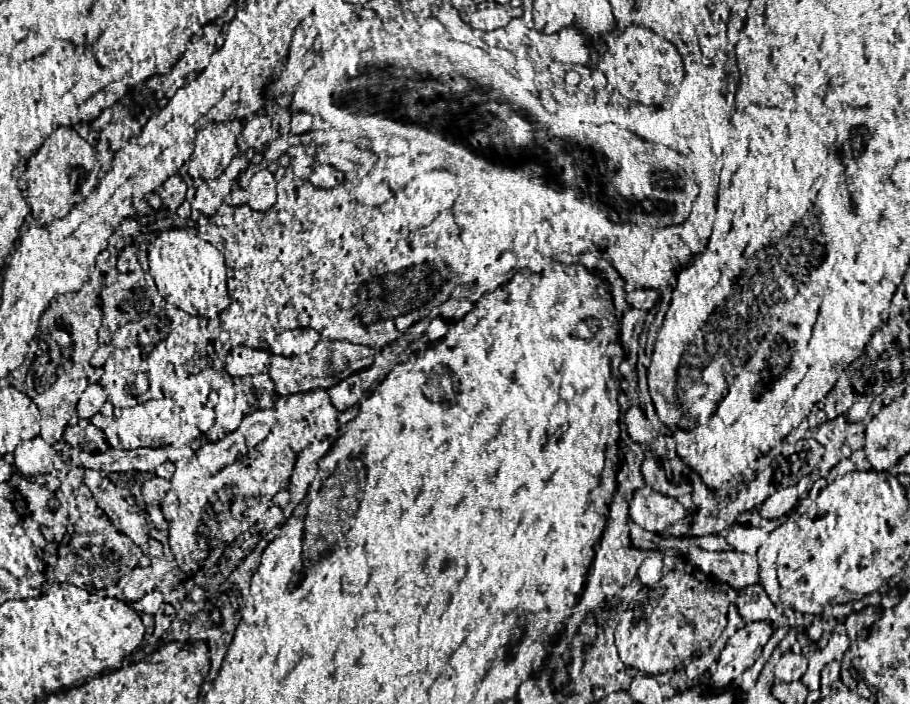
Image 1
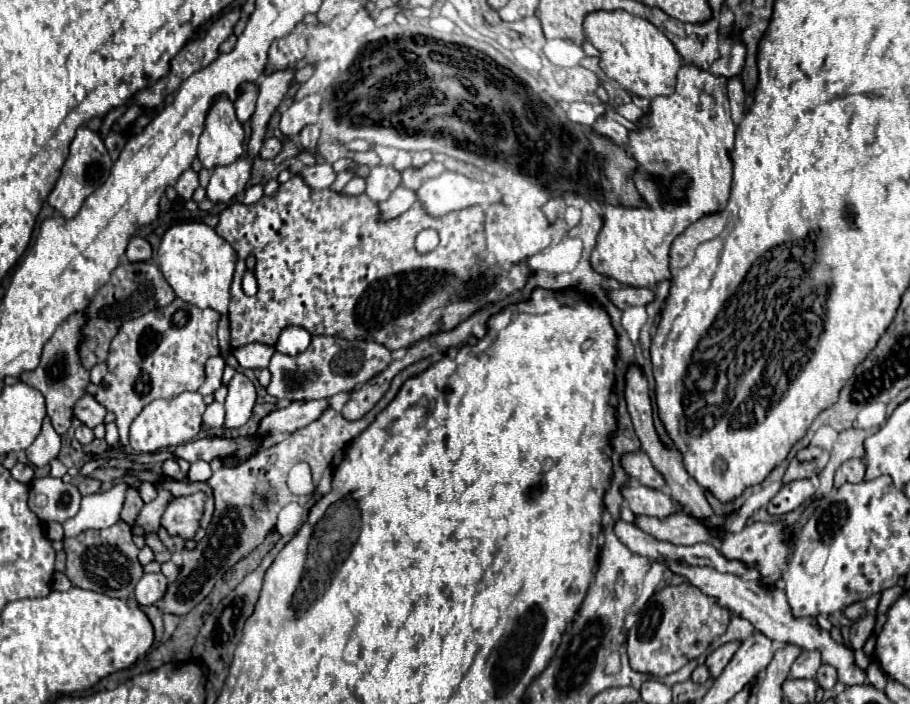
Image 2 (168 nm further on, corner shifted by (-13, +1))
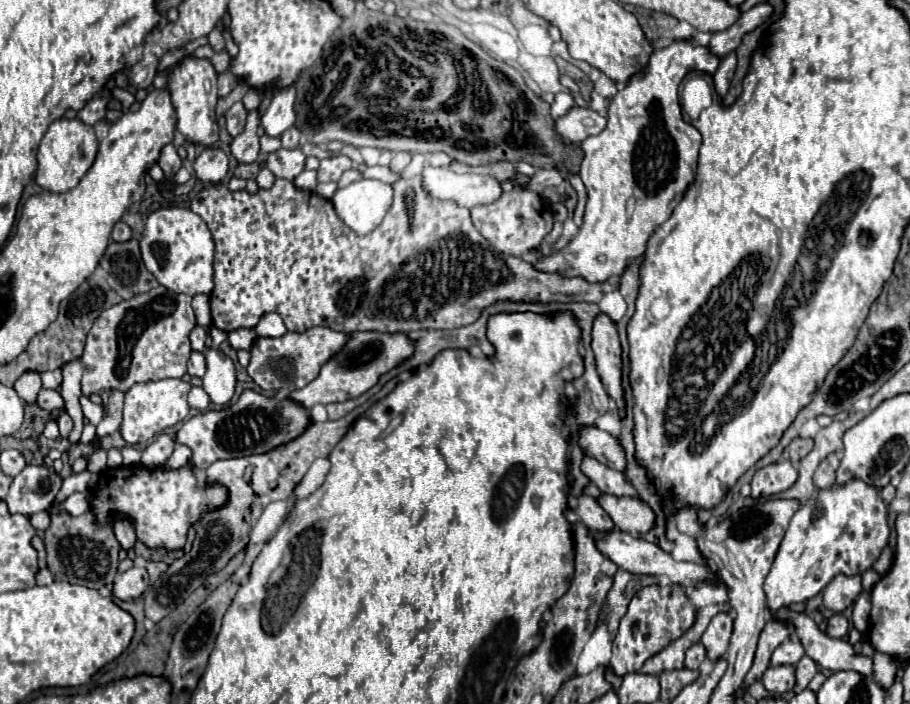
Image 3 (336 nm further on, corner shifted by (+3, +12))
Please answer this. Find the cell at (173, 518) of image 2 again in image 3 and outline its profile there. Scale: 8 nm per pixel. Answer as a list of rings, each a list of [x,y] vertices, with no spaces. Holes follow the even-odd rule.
[[[188,462],[182,468],[176,470],[168,470],[168,468],[142,468],[142,466],[118,466],[112,470],[104,470],[100,472],[100,480],[94,488],[94,496],[90,498],[90,510],[96,518],[96,522],[106,522],[106,524],[114,524],[114,516],[122,514],[126,516],[136,532],[138,542],[142,542],[148,548],[166,548],[166,550],[180,550],[186,544],[186,536],[188,530],[194,522],[198,522],[206,512],[222,508],[228,504],[228,488],[224,484],[206,484],[206,492],[204,488],[198,486],[196,476],[194,476],[194,464]]]

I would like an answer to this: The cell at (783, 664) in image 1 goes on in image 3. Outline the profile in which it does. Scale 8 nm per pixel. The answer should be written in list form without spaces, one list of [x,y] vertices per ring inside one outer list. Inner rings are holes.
[[[792,636],[792,638],[784,640],[784,642],[774,650],[770,662],[772,662],[774,666],[782,666],[782,664],[794,666],[802,656],[804,656],[804,646],[802,646],[802,642],[800,642],[796,636]]]

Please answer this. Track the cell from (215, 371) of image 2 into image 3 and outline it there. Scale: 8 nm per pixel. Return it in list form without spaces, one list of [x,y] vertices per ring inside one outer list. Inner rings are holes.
[[[196,326],[196,328],[190,332],[192,348],[204,352],[204,350],[206,350],[206,348],[204,348],[204,340],[206,340],[206,328],[204,328],[204,326]]]

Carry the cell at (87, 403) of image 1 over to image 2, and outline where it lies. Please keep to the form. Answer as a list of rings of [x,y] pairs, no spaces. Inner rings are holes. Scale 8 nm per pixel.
[[[84,395],[74,409],[74,415],[90,429],[94,429],[96,425],[104,423],[106,417],[106,409],[98,403],[98,399],[94,395]]]

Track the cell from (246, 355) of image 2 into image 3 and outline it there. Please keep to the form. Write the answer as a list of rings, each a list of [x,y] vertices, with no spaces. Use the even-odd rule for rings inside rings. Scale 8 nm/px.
[[[238,328],[228,334],[228,342],[234,350],[250,350],[256,340],[256,332],[252,328]]]

